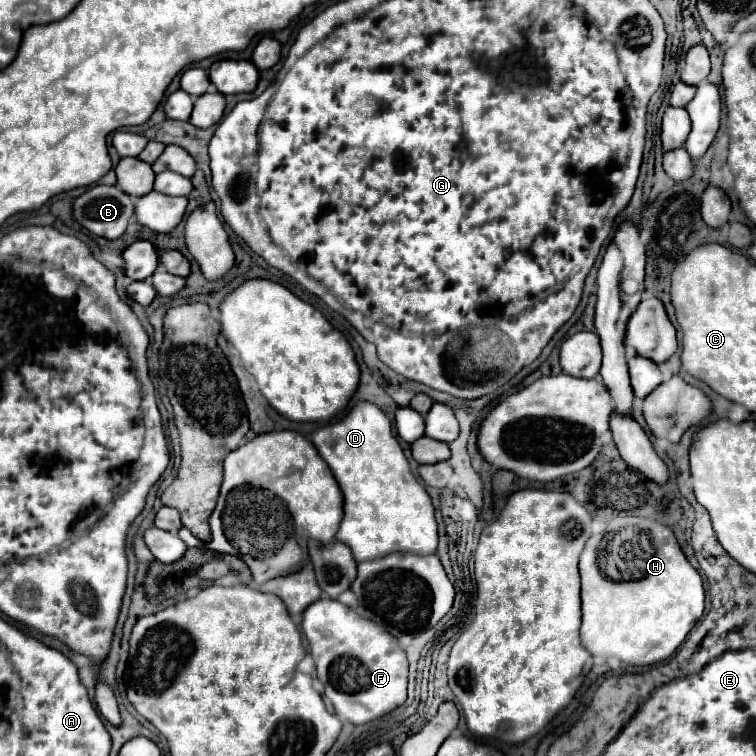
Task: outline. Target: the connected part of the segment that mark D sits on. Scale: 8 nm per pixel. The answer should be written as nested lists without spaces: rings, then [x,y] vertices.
[[[357,403],[343,419],[313,431],[311,441],[317,447],[323,461],[331,467],[345,495],[345,517],[337,531],[337,541],[351,547],[351,553],[355,555],[357,563],[381,559],[391,553],[415,553],[415,555],[437,553],[439,535],[437,535],[437,521],[435,521],[435,509],[431,497],[411,473],[409,461],[403,455],[403,449],[393,435],[391,423],[377,405]]]

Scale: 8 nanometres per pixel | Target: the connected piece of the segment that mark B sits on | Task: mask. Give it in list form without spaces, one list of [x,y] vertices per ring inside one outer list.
[[[97,185],[75,199],[73,215],[93,235],[117,239],[135,215],[135,201],[117,185]]]

